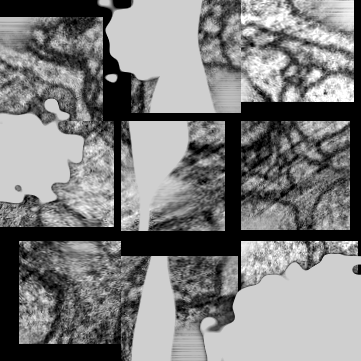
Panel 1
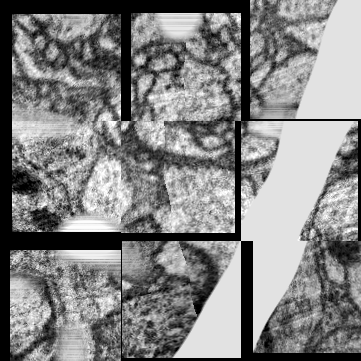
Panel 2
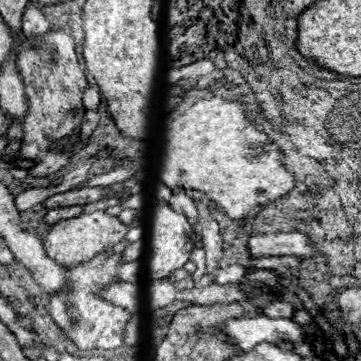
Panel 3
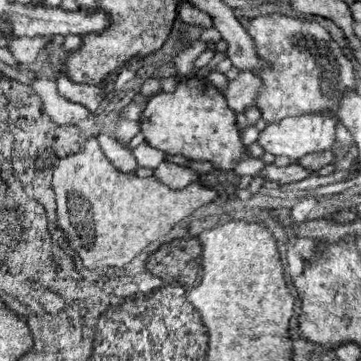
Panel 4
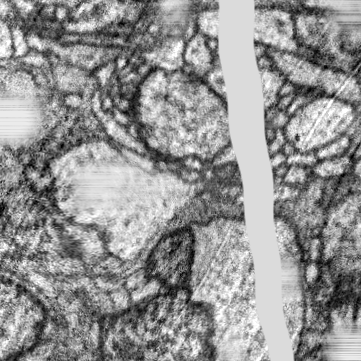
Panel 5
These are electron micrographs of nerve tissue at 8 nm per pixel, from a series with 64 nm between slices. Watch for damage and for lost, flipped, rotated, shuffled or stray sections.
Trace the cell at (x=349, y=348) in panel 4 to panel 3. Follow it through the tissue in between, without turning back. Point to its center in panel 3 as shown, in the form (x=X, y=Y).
(x=34, y=24)

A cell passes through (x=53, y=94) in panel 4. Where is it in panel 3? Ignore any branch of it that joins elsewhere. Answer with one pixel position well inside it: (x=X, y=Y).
(x=274, y=244)

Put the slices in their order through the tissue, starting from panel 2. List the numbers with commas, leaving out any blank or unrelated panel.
2, 1, 5, 3, 4

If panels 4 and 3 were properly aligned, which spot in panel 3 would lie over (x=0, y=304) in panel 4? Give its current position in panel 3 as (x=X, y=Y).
(x=336, y=62)

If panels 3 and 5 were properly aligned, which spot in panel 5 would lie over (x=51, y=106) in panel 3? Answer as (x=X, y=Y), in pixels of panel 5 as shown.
(x=346, y=267)

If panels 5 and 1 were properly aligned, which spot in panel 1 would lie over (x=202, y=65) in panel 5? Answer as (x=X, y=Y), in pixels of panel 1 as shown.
(x=240, y=59)

